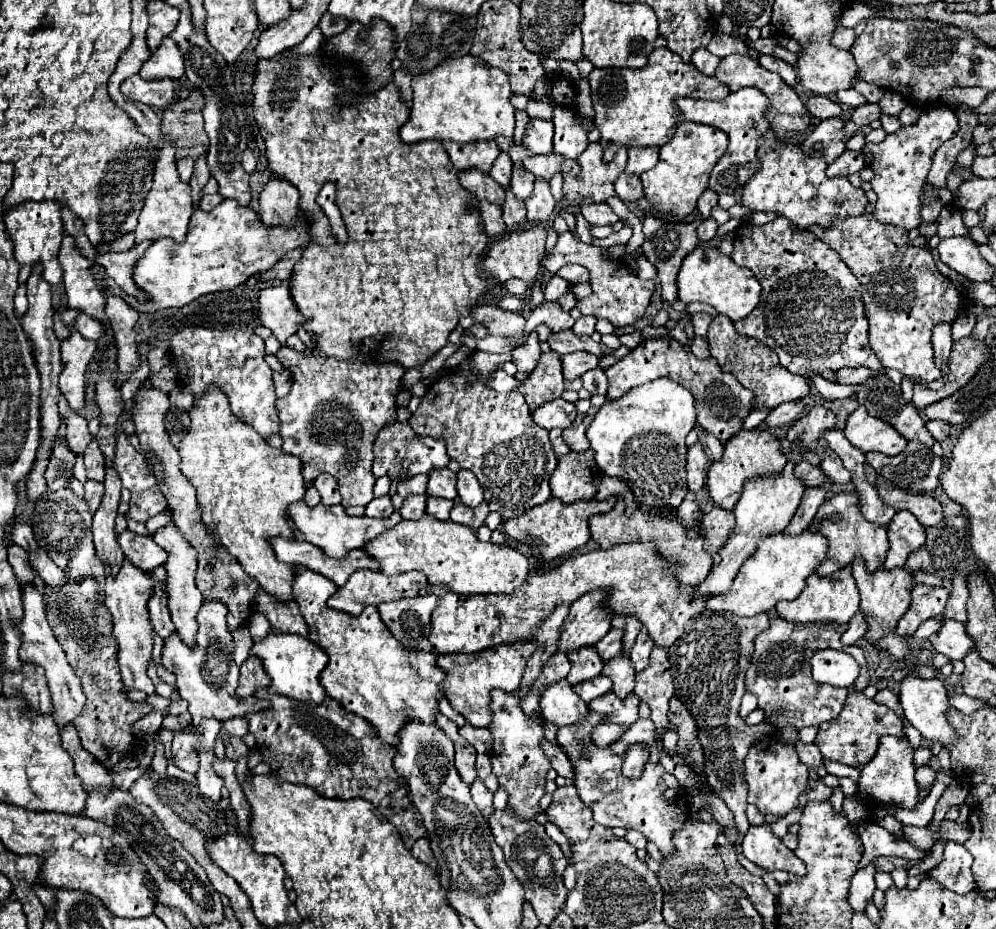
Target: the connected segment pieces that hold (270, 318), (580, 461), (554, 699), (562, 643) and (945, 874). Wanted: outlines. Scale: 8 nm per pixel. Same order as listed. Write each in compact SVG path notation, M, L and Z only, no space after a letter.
M290 284L266 288L260 292L260 322L274 332L281 347L286 346L286 338L292 336L306 318L302 318L298 306L294 306Z
M570 452L558 458L558 466L550 476L552 496L564 504L576 500L592 500L600 486L600 470L594 462L594 452Z
M566 680L548 686L548 690L540 698L540 708L542 716L558 728L576 726L588 714L588 704L582 702L578 694L574 694L572 686Z
M594 590L578 598L570 606L570 614L560 628L556 652L574 652L586 646L594 646L610 630L610 614L604 610L606 594Z
M950 840L944 850L944 860L928 872L934 880L938 880L942 886L946 886L952 892L968 894L974 890L974 878L972 878L972 858L964 844Z

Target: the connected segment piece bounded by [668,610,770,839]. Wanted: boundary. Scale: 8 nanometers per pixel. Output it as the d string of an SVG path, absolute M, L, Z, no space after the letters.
M704 610L696 616L678 638L678 642L668 650L672 664L672 678L676 688L676 698L688 708L698 724L698 740L704 750L704 774L710 788L726 802L734 812L736 828L740 836L750 828L746 820L746 780L744 780L744 758L750 746L768 732L766 724L754 728L746 726L740 718L740 698L744 694L744 676L750 668L754 638L766 630L770 624L768 614L756 614L752 618L740 618L736 614L722 614L714 610Z

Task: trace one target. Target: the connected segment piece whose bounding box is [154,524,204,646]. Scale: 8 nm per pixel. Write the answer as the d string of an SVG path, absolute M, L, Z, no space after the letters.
M168 524L166 528L160 528L156 534L154 534L154 542L160 544L166 552L168 552L168 560L164 564L166 568L166 590L168 590L168 608L170 608L170 614L172 614L172 622L176 626L176 632L178 636L182 638L182 642L186 646L196 646L196 632L198 632L198 610L204 602L200 590L196 588L194 584L194 572L196 572L196 550L190 548L190 544L182 538L182 534L178 532L178 528L174 524Z

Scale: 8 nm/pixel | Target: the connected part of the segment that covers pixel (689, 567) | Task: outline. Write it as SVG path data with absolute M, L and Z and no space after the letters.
M618 498L616 506L606 512L606 514L598 514L598 516L590 516L590 534L592 540L602 548L614 548L616 544L630 544L630 542L655 542L657 549L662 557L671 564L675 571L674 576L678 580L678 588L682 588L682 592L686 590L694 590L710 572L712 568L712 558L710 554L704 550L704 542L702 538L698 540L688 540L686 532L682 528L682 524L676 520L676 516L650 516L644 508L640 508L632 518L624 516L624 502L622 498Z

